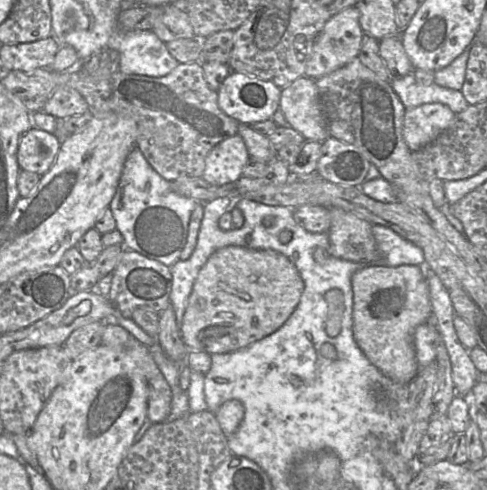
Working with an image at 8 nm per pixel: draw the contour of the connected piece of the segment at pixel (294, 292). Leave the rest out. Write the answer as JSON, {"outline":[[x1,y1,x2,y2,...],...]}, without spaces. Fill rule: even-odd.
{"outline":[[240,246,220,248,198,273,180,327,181,338,190,351,215,354,242,349,278,330,296,309,303,290,304,282,294,263,280,252]]}

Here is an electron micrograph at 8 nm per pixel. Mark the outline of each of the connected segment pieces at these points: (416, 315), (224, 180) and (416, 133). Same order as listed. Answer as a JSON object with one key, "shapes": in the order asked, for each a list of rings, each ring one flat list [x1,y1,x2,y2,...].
{"shapes":[[[382,263,368,264,351,277,353,291,353,337,372,365,391,380,409,384,419,372,416,361,413,335,415,329,432,316,429,287,424,267,401,265,387,267]],[[235,134,208,153,202,178,215,186,236,183,243,176,249,157,243,138]],[[425,103,405,111,403,138,411,152,417,152,432,142,455,120,454,113,441,103]]]}

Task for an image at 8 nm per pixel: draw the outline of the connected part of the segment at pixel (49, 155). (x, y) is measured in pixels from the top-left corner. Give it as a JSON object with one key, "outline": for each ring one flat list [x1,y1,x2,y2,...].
{"outline":[[30,128,18,145,17,161,21,170,44,175,56,160,60,145,54,134]]}

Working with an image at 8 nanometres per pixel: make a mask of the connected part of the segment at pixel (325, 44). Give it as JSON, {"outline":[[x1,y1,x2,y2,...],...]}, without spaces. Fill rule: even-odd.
{"outline":[[354,6,344,8,327,20,314,42,306,77,316,80,358,57,364,35,359,17,359,10]]}

